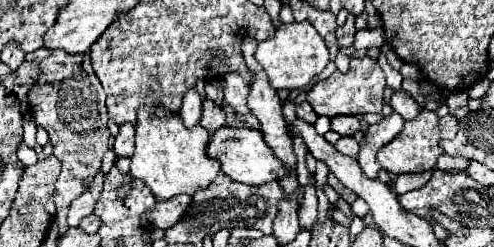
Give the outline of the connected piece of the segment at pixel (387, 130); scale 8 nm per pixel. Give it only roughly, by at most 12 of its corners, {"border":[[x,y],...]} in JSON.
{"border":[[398,113],[370,125],[360,141],[358,163],[378,179],[376,153],[404,127]]}

